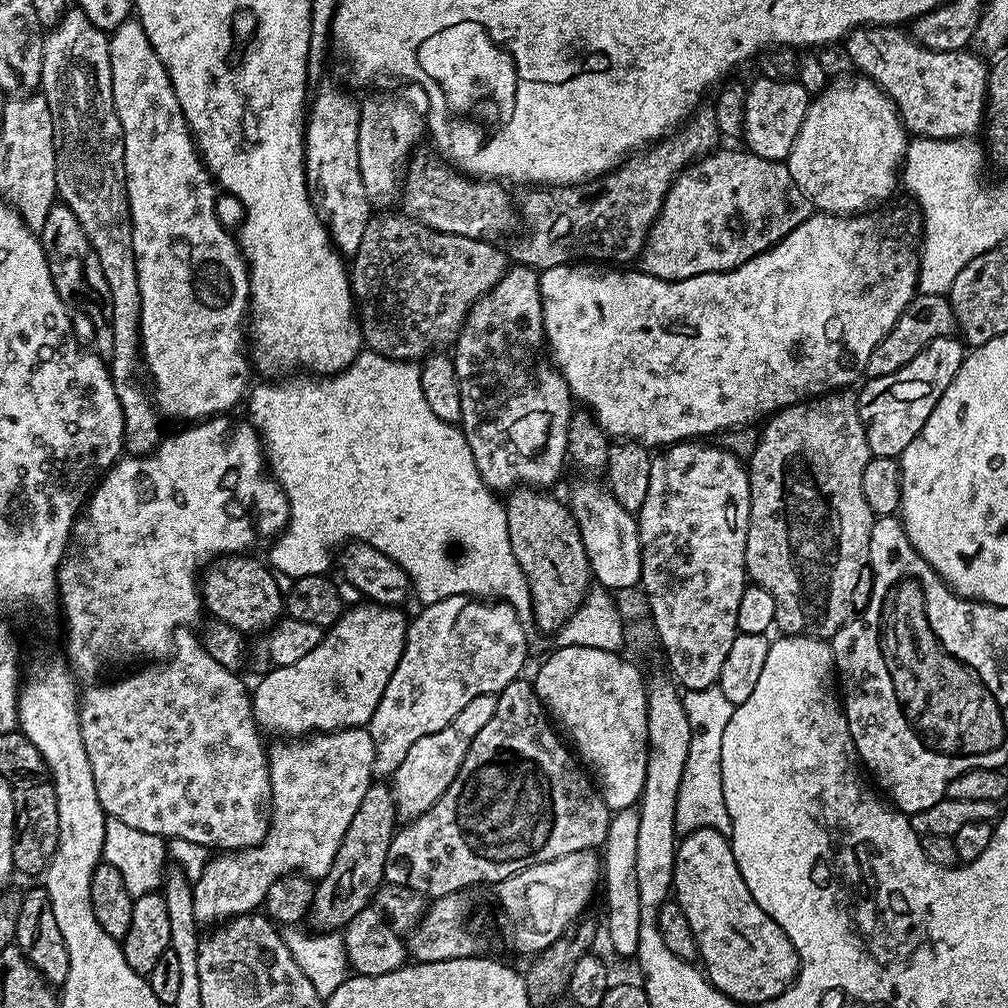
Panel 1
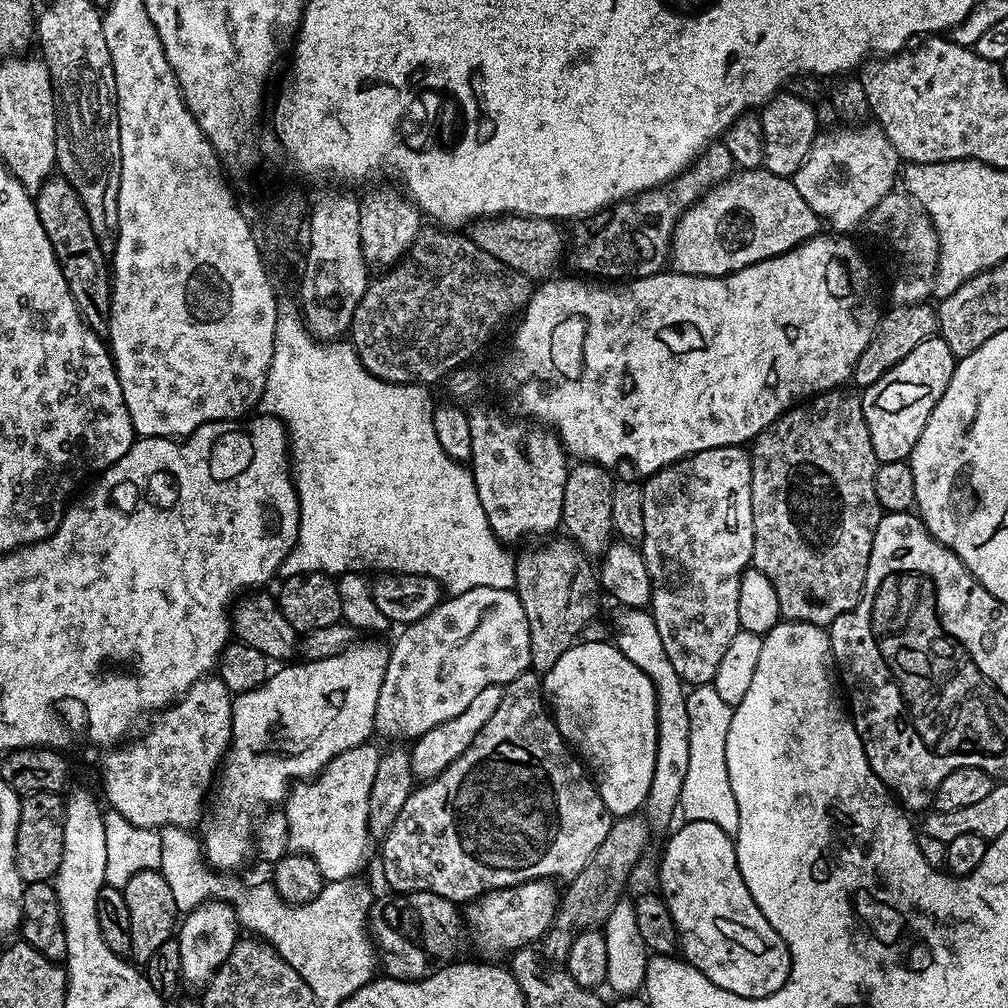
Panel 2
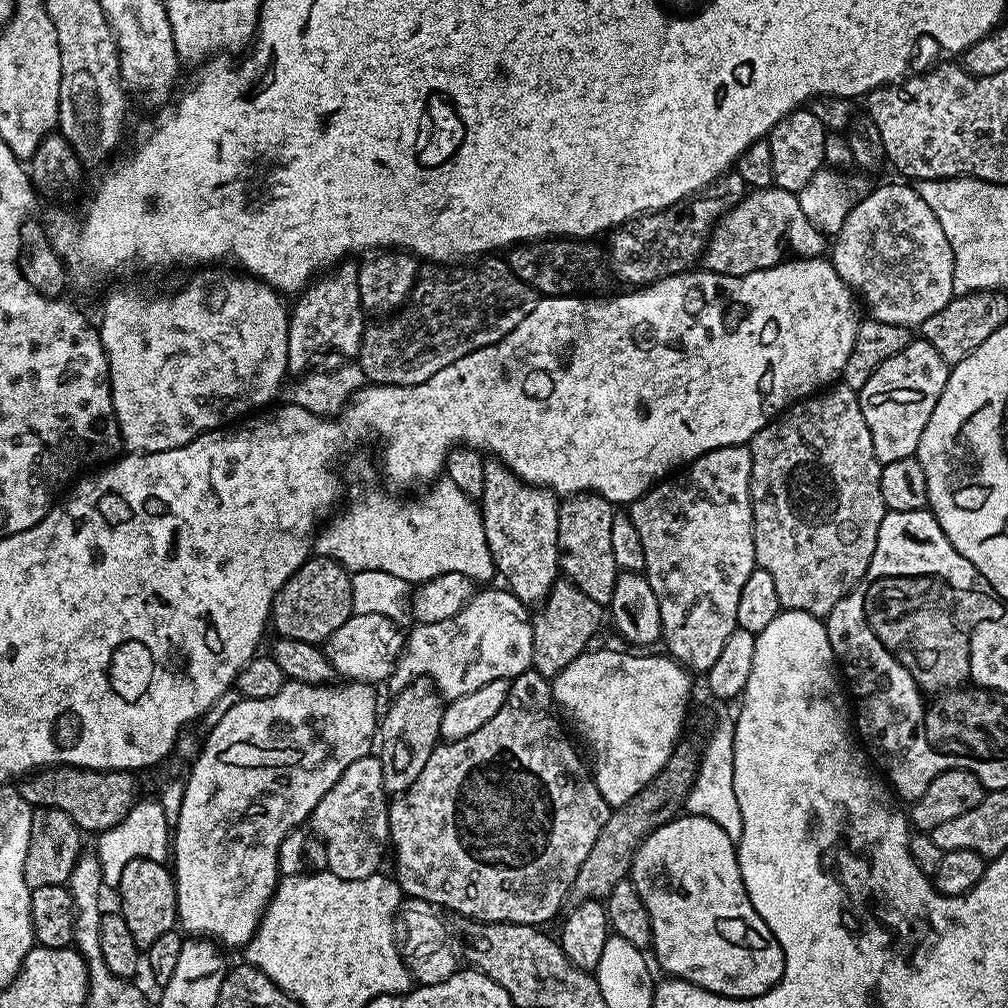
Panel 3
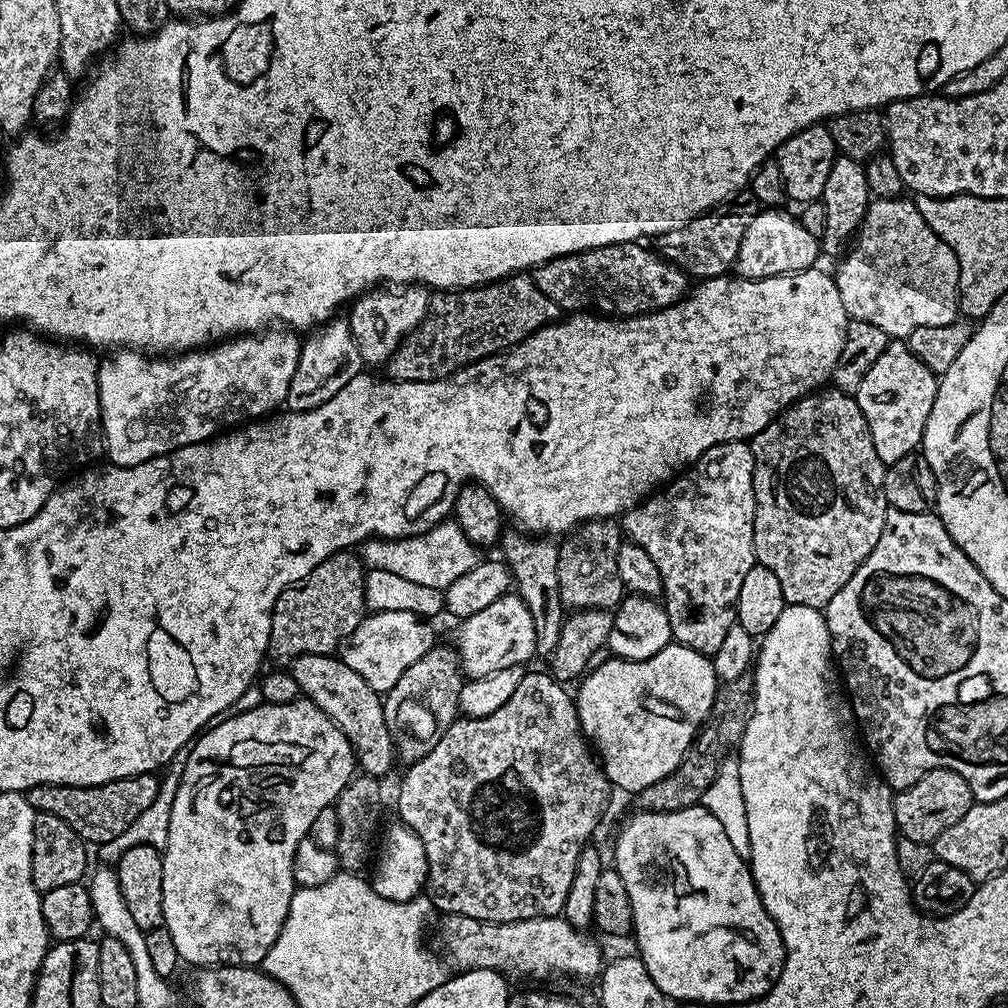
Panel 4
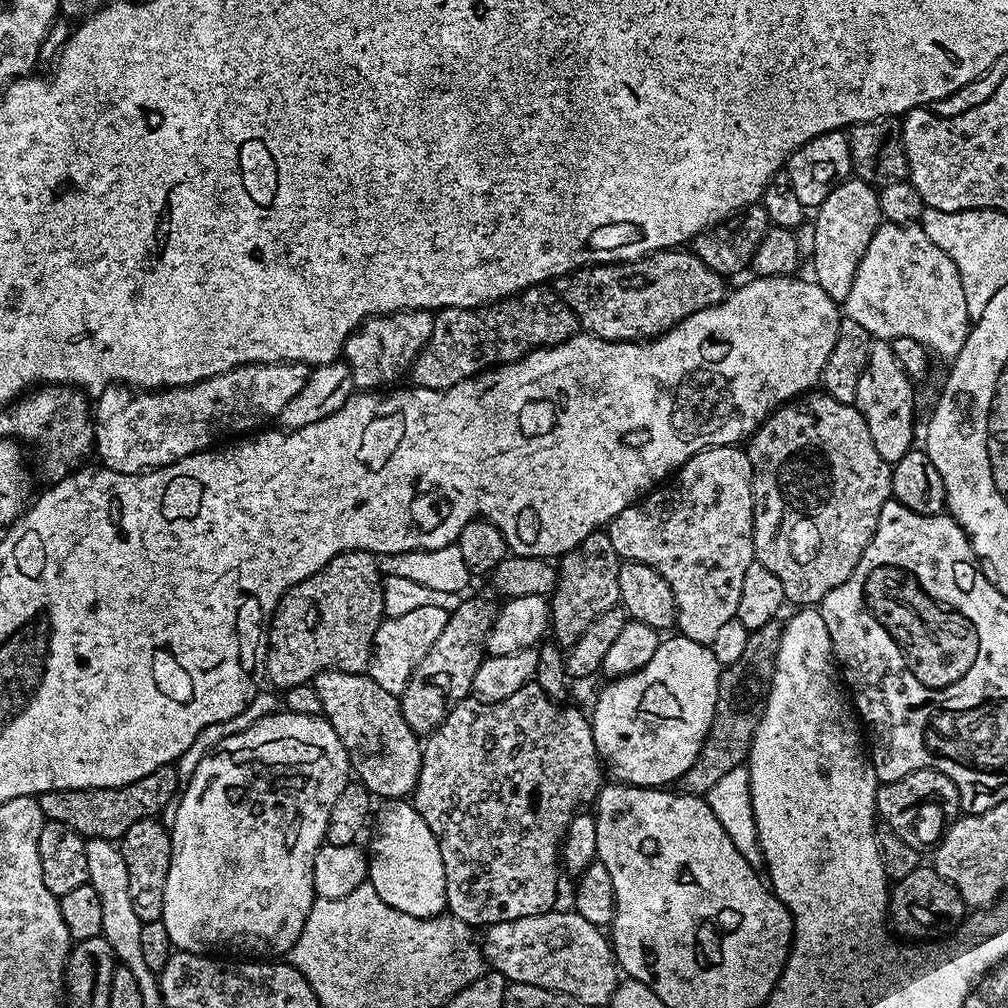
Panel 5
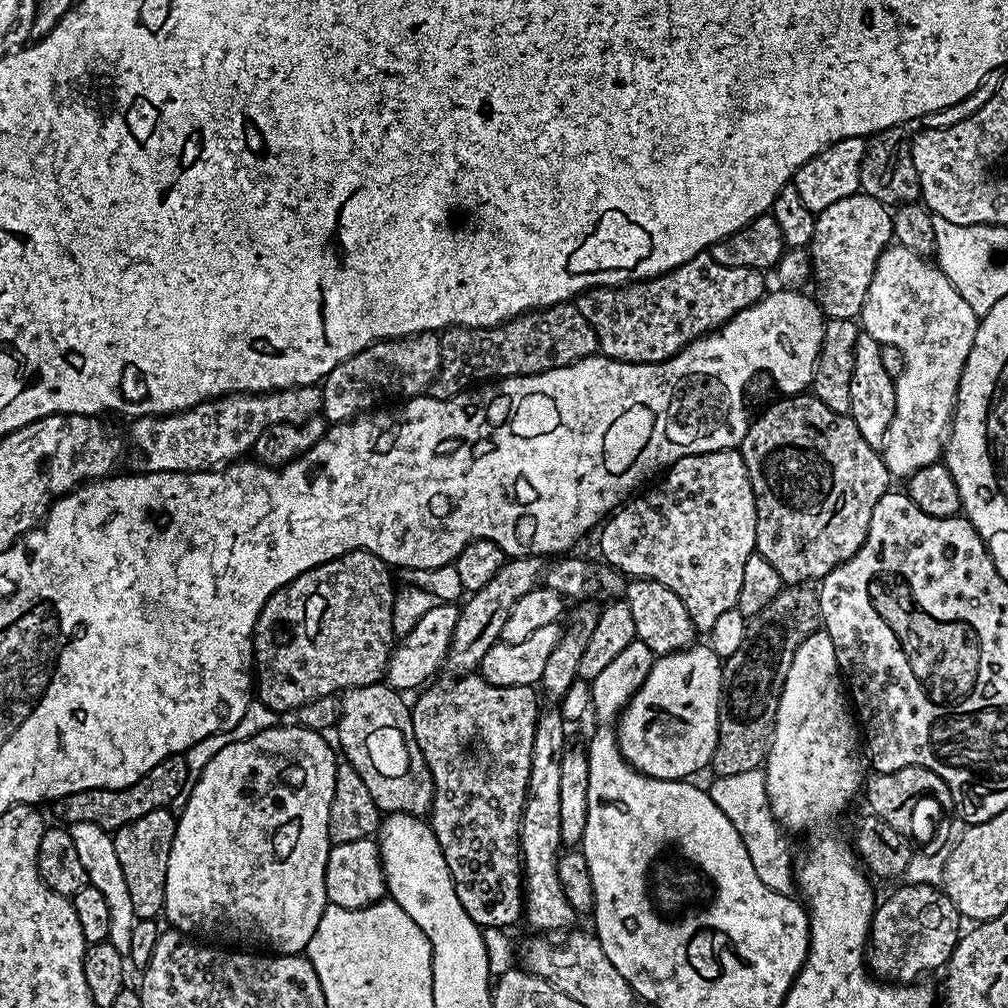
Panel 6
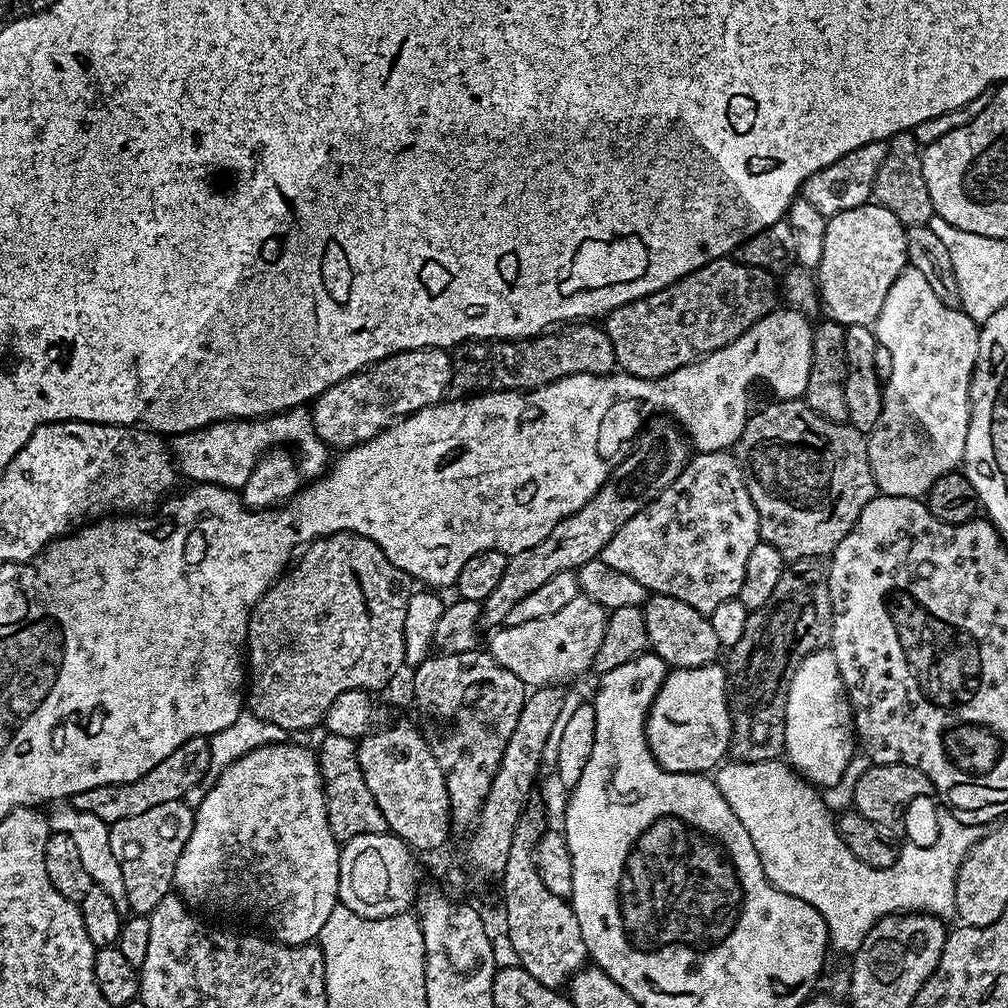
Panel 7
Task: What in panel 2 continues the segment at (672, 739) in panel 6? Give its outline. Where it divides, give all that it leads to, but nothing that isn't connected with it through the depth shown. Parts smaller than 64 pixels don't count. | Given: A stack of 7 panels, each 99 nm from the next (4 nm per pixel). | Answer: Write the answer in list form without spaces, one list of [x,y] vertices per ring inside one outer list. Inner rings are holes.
[[[584,640],[568,648],[566,654],[562,654],[562,658],[558,658],[558,662],[554,662],[554,666],[550,666],[550,670],[543,673],[542,683],[544,686],[544,699],[550,705],[550,715],[556,722],[556,729],[562,734],[564,743],[586,765],[587,771],[590,773],[608,813],[614,818],[639,813],[647,802],[647,792],[650,790],[651,779],[654,776],[655,747],[658,743],[655,688],[651,684],[650,678],[637,666],[634,666],[633,662],[626,658],[626,655],[620,653],[612,642]]]

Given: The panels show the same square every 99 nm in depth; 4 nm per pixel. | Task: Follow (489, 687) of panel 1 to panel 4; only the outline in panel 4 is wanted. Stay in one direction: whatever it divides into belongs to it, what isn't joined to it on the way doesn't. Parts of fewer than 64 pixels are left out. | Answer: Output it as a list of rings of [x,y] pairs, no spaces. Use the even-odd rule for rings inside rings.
[[[509,594],[498,598],[498,602],[490,602],[486,610],[463,617],[459,624],[454,647],[460,657],[461,673],[467,679],[486,678],[486,674],[494,674],[494,670],[519,668],[536,656],[534,618],[530,618],[530,610],[526,610],[526,602],[522,602],[520,596]]]

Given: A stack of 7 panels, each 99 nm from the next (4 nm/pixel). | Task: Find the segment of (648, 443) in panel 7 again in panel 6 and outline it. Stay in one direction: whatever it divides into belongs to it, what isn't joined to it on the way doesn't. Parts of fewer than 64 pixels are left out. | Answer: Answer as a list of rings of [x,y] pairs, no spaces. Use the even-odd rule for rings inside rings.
[[[513,556],[505,559],[502,570],[482,586],[482,590],[471,593],[460,604],[458,626],[454,626],[454,638],[448,648],[446,661],[447,671],[452,674],[472,674],[477,671],[490,646],[501,643],[502,626],[506,626],[506,618],[510,618],[510,610],[522,594],[530,594],[545,574],[546,560],[543,556]]]

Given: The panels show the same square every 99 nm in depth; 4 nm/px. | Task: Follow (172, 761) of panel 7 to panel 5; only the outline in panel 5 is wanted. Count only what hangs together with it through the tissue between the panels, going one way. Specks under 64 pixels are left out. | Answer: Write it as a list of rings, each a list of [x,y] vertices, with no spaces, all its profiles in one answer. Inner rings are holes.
[[[164,764],[133,784],[123,784],[120,788],[50,790],[40,793],[38,799],[45,821],[62,822],[62,826],[70,826],[70,830],[87,839],[116,842],[126,834],[126,830],[130,830],[134,822],[159,817],[170,798],[179,793],[181,788],[181,773],[172,764]]]

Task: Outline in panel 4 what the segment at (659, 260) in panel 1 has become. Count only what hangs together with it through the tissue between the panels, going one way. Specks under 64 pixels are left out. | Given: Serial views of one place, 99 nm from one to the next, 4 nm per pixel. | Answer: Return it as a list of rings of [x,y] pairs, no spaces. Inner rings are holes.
[[[783,207],[764,208],[750,222],[746,234],[742,234],[742,244],[738,246],[738,256],[734,272],[742,280],[761,280],[804,272],[817,267],[822,256],[822,244],[817,236],[810,234],[806,226],[795,215],[784,212]]]

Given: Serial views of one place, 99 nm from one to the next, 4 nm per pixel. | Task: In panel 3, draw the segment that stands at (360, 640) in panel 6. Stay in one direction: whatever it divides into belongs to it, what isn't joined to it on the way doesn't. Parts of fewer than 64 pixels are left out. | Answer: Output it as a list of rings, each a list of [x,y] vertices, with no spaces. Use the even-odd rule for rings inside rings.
[[[313,555],[276,591],[276,597],[272,599],[270,624],[276,627],[277,637],[320,646],[352,615],[348,569],[330,558]]]

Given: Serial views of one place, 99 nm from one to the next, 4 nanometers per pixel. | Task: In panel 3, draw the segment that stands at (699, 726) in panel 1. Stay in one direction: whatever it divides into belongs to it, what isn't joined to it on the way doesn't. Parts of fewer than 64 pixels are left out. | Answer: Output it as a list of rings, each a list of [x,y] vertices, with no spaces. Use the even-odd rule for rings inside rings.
[[[720,712],[716,716],[716,725],[712,728],[712,733],[708,736],[708,741],[703,741],[702,751],[700,754],[700,769],[696,775],[694,786],[688,795],[686,805],[687,811],[693,816],[701,816],[702,818],[710,818],[710,822],[718,822],[718,826],[722,826],[722,830],[726,830],[726,834],[730,834],[730,838],[736,842],[739,841],[742,834],[742,814],[738,806],[738,798],[734,794],[734,734],[736,733],[736,722],[733,713]]]

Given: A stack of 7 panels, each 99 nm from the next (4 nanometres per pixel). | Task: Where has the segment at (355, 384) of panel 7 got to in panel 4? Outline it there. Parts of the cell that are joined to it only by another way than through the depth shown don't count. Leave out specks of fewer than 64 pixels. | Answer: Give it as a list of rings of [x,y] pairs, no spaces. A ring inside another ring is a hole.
[[[422,284],[407,286],[377,286],[360,293],[351,301],[346,312],[350,334],[358,346],[361,361],[367,364],[387,365],[400,343],[426,318],[428,313],[429,289]],[[385,291],[385,292],[383,292]],[[352,308],[352,309],[351,309]]]

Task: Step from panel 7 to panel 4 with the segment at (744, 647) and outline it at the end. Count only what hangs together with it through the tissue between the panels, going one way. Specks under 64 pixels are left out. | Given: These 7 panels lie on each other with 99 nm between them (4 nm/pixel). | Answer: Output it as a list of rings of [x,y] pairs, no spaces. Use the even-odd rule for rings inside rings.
[[[751,675],[739,676],[733,680],[723,681],[717,687],[716,697],[710,706],[710,714],[704,725],[696,733],[696,738],[688,748],[684,761],[666,778],[654,782],[654,786],[646,786],[646,790],[638,793],[639,807],[646,812],[673,812],[683,808],[697,807],[703,801],[710,782],[714,780],[722,761],[729,759],[728,752],[739,745],[746,728],[748,714],[752,710]]]

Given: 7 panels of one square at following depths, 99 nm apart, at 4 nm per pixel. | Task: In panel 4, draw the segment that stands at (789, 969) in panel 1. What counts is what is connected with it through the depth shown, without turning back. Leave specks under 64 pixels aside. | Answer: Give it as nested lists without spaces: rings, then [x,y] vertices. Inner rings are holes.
[[[697,806],[694,808],[683,808],[682,810],[674,810],[673,812],[646,812],[643,810],[637,811],[637,816],[632,816],[624,824],[624,829],[616,836],[616,861],[614,861],[614,867],[618,875],[622,878],[623,884],[626,885],[626,894],[630,894],[630,910],[632,911],[632,936],[634,941],[636,940],[635,951],[638,953],[638,957],[641,962],[645,964],[646,970],[649,971],[650,978],[654,980],[658,990],[667,997],[669,1001],[674,1000],[689,1000],[692,1004],[740,1004],[740,1006],[746,1006],[752,1000],[759,1000],[760,997],[765,996],[773,986],[776,985],[776,979],[782,974],[782,966],[784,965],[784,943],[780,937],[780,931],[778,926],[770,918],[770,914],[766,910],[766,906],[762,902],[762,898],[758,894],[756,889],[756,883],[752,877],[752,869],[746,863],[745,857],[739,856],[734,850],[734,845],[730,842],[730,838],[726,838],[726,830],[722,830],[721,824],[718,822],[718,818],[714,818],[714,814],[710,814],[703,806]]]

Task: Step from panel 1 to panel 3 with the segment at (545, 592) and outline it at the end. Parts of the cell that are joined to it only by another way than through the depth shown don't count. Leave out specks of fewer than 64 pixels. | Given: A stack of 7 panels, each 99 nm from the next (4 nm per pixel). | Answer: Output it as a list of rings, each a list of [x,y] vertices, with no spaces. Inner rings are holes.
[[[567,578],[557,579],[556,585],[544,599],[540,613],[535,613],[532,626],[532,668],[538,674],[555,678],[574,658],[578,658],[589,647],[596,631],[606,624],[605,605],[594,602]]]

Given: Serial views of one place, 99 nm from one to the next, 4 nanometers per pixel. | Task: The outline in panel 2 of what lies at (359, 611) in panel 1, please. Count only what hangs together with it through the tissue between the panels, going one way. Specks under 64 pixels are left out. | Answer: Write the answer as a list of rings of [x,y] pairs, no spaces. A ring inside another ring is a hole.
[[[359,640],[330,658],[304,660],[300,664],[285,663],[277,667],[280,669],[277,672],[275,669],[262,686],[241,692],[233,699],[232,742],[219,769],[218,783],[203,825],[204,858],[213,869],[221,872],[242,869],[248,855],[254,852],[254,825],[260,811],[263,813],[273,806],[283,805],[297,782],[312,779],[338,754],[369,743],[376,727],[374,714],[378,710],[378,694],[382,694],[382,682],[386,678],[390,648],[380,640]]]

